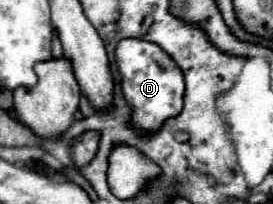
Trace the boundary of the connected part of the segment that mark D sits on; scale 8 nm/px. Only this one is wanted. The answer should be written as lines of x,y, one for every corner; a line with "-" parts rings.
121,39
115,47
115,63
121,75
121,91
131,105
131,121
139,135
147,137
157,133
167,119
173,119
183,109
183,95
185,95
185,77
177,63
157,45
145,39

